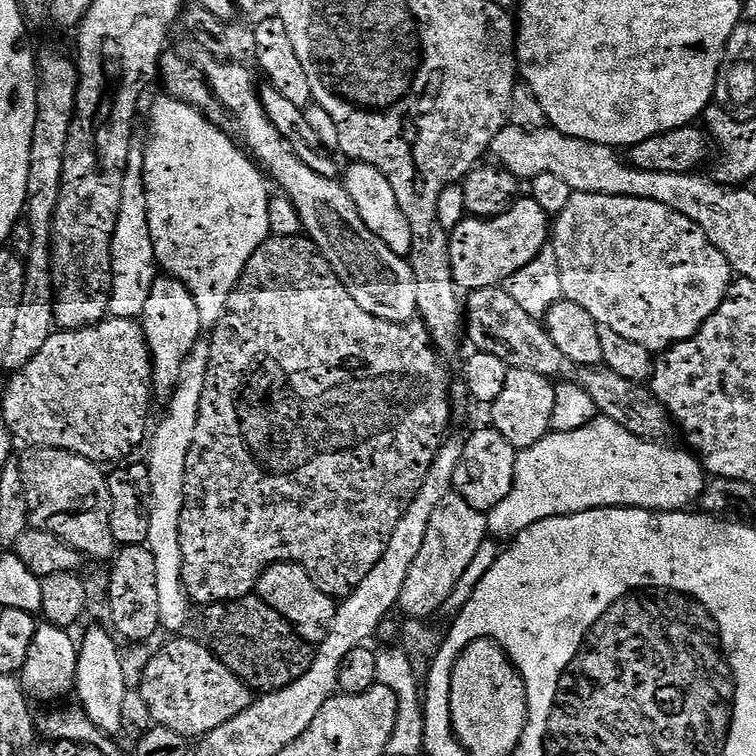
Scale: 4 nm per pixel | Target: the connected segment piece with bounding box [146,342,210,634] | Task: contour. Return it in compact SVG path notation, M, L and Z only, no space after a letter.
M201 342L194 346L194 350L184 359L180 371L180 380L172 392L171 400L167 401L168 413L160 420L150 436L152 449L148 452L146 463L150 470L150 490L152 491L152 509L150 510L150 534L147 548L154 554L154 571L158 574L158 614L161 629L168 634L176 634L180 627L188 620L190 601L184 583L182 582L182 542L180 541L180 527L182 526L182 506L184 505L184 487L186 486L186 462L194 442L194 430L198 426L198 410L202 402L202 390L206 386L206 370L210 366L210 343Z

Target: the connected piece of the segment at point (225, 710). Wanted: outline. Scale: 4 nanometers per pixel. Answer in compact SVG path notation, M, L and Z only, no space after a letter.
M180 638L169 639L172 640L169 644L162 645L156 656L149 658L148 665L140 676L138 691L142 694L146 706L150 706L153 725L174 730L175 734L180 734L188 742L192 742L210 735L214 730L218 730L218 726L222 726L222 722L230 722L230 718L245 712L252 704L254 693L208 649L207 644L199 639L196 639L197 641L176 639Z

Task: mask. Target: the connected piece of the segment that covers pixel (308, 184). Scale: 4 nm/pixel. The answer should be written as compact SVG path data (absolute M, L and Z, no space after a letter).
M212 58L207 63L202 68L204 79L225 113L229 117L236 116L236 128L244 139L243 145L267 173L272 174L271 179L280 183L279 191L292 199L308 239L315 244L316 251L326 258L334 274L338 274L342 286L350 290L350 298L354 298L366 314L374 314L386 322L404 324L407 320L417 319L414 274L407 259L394 254L394 250L390 250L378 234L370 234L339 179L331 180L322 174L314 174L310 166L297 158L282 134L274 130L264 103L260 101L258 83L246 65L228 64L232 62L224 58Z

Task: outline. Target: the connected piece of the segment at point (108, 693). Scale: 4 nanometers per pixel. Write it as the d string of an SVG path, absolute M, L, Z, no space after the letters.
M92 628L85 634L84 641L79 641L74 692L75 695L80 695L79 707L90 714L90 722L94 722L94 726L106 733L116 734L121 731L122 698L126 698L130 684L124 681L124 664L120 661L119 650L116 649L117 641L113 633L105 628Z

